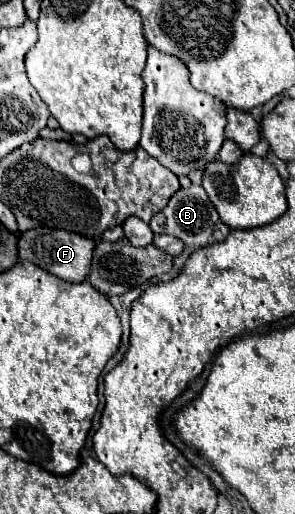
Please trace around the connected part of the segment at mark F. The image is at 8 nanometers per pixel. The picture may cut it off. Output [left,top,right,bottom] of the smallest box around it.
[18,227,94,283]

